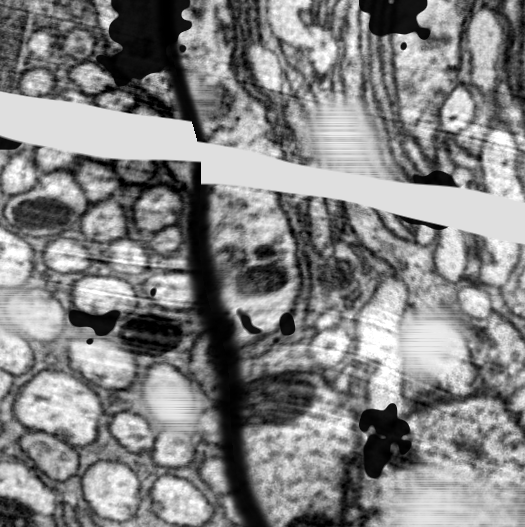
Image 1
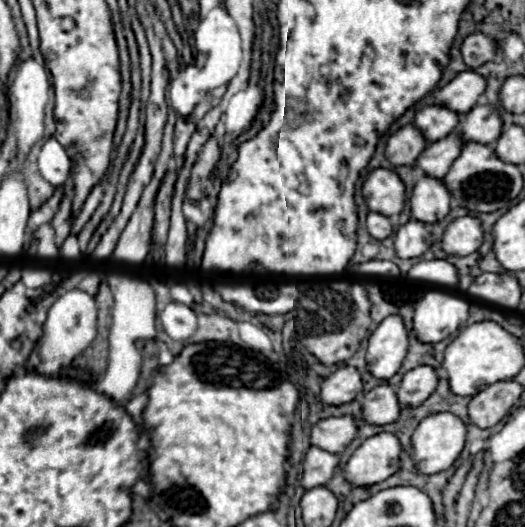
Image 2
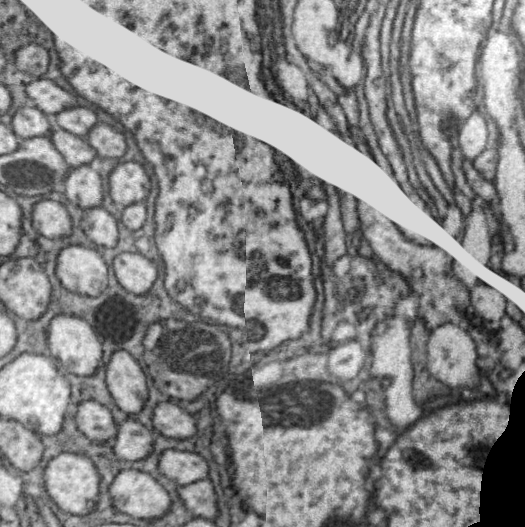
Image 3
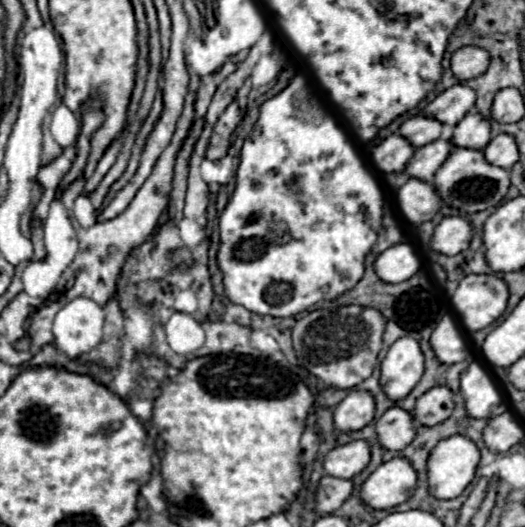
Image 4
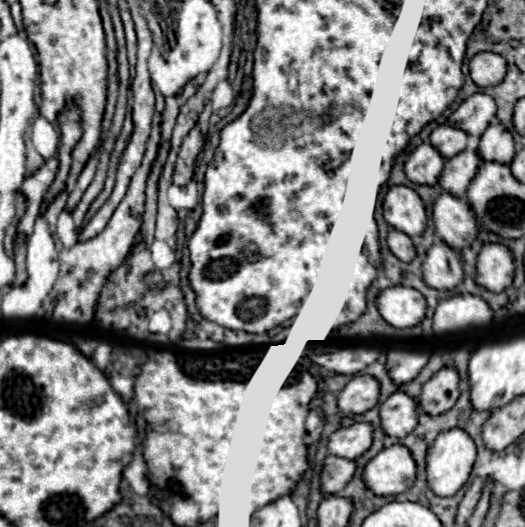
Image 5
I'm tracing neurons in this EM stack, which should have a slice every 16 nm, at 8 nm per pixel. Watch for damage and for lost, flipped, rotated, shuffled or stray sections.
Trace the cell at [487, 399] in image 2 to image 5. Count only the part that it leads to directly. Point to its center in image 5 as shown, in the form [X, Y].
[511, 423]

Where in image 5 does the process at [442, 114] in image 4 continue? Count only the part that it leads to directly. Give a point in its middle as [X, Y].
[473, 116]

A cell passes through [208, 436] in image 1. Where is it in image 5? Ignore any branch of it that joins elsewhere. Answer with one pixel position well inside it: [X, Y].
[361, 395]

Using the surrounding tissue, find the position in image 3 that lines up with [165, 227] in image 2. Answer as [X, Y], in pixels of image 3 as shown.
[346, 218]

